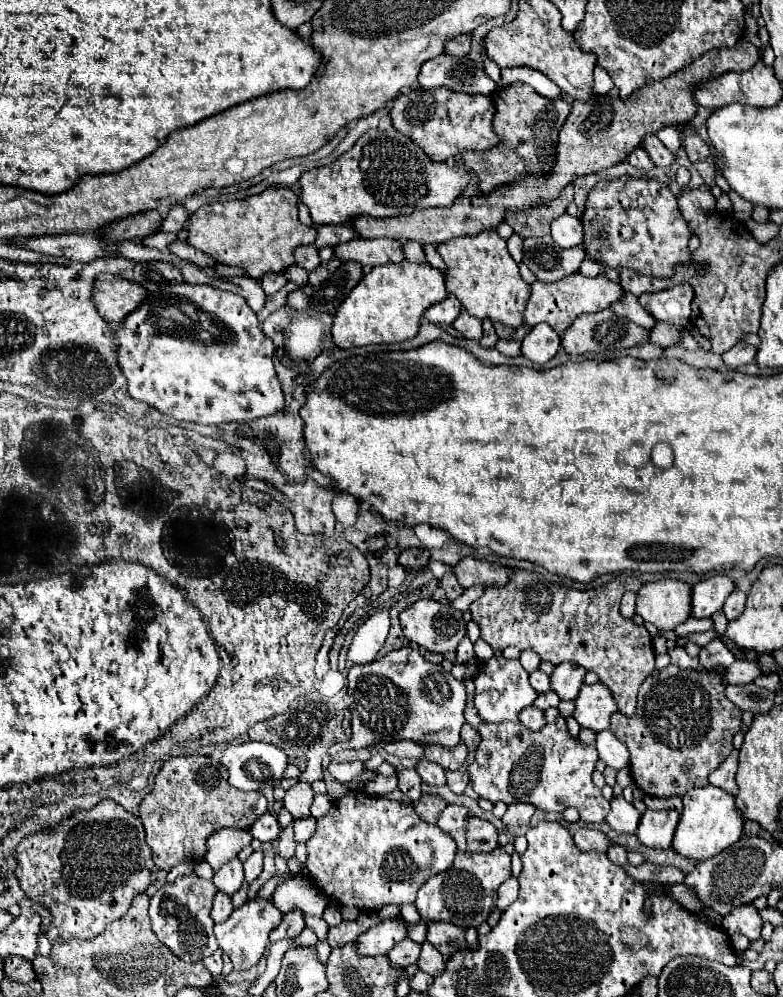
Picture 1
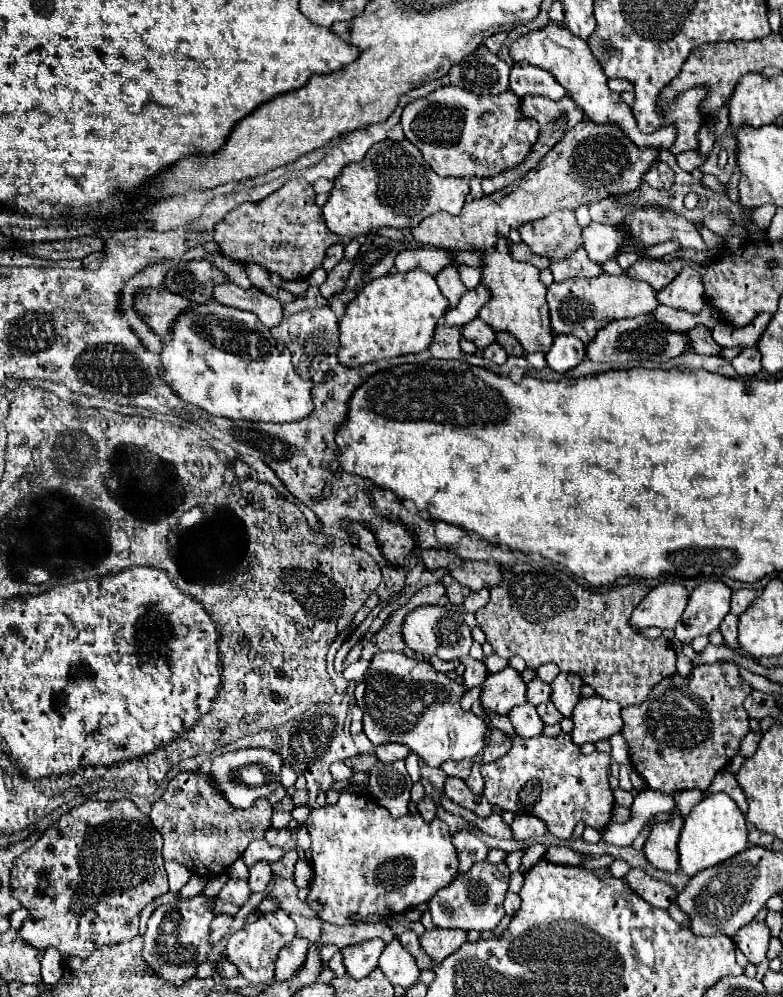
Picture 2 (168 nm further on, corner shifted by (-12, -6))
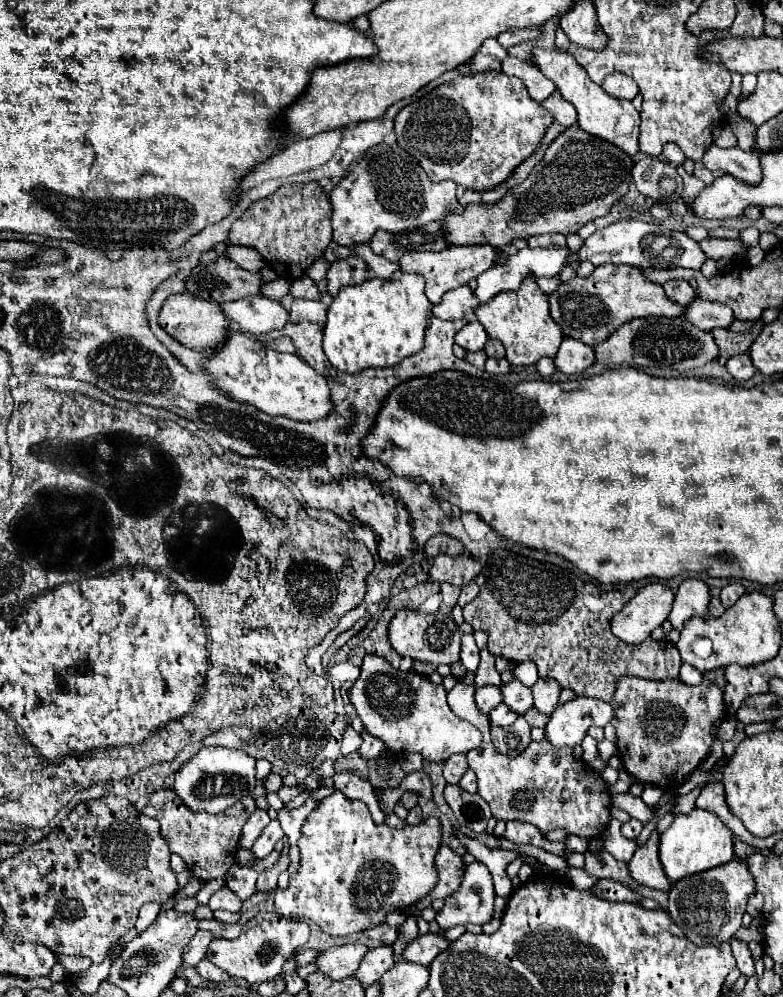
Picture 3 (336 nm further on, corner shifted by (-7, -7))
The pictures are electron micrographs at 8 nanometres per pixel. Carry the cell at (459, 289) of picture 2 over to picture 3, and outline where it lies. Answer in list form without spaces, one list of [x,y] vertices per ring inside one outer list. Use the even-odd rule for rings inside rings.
[[[459,286],[455,290],[449,290],[441,304],[433,306],[433,316],[441,318],[441,320],[459,320],[463,318],[463,312],[467,308],[477,308],[479,302],[475,300],[473,292],[469,286]]]

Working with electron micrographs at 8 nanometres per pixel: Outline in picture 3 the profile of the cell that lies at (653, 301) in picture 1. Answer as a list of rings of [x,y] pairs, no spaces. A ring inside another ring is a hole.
[[[669,280],[663,286],[663,290],[665,290],[667,298],[677,302],[679,306],[689,306],[691,300],[693,300],[693,290],[691,290],[691,286],[685,280]]]

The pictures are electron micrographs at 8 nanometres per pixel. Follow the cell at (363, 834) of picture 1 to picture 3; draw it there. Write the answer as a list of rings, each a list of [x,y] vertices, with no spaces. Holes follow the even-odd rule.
[[[333,792],[317,802],[303,824],[303,836],[299,840],[301,868],[299,874],[291,878],[287,890],[275,890],[275,910],[285,918],[305,916],[329,936],[347,936],[377,926],[389,912],[417,904],[435,888],[435,882],[439,880],[435,868],[439,846],[441,822],[437,816],[427,816],[417,826],[391,828],[387,824],[375,824],[365,802],[349,800],[341,792]]]

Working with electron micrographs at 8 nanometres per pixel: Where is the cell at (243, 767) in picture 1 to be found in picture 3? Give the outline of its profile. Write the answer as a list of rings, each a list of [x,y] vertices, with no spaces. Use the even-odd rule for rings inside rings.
[[[203,748],[199,750],[179,772],[175,772],[173,790],[179,798],[195,812],[205,810],[211,814],[219,814],[249,796],[255,788],[255,764],[257,760],[237,748]]]

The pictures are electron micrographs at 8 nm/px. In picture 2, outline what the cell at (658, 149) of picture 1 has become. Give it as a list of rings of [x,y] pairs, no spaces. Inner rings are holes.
[[[696,149],[696,151],[684,151],[684,153],[680,153],[676,159],[678,159],[678,165],[680,165],[684,171],[692,171],[692,169],[702,167],[708,157],[702,155],[702,153]]]

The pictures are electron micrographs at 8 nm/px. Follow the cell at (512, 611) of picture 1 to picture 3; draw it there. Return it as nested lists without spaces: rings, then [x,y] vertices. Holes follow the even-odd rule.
[[[521,544],[495,550],[475,582],[481,592],[463,608],[463,616],[475,630],[487,632],[487,650],[513,662],[535,662],[539,676],[555,678],[577,696],[611,700],[617,680],[623,676],[645,680],[679,678],[681,658],[673,642],[649,638],[641,644],[625,644],[611,634],[613,616],[637,594],[631,586],[627,590],[597,586],[583,580],[581,572],[565,558]]]

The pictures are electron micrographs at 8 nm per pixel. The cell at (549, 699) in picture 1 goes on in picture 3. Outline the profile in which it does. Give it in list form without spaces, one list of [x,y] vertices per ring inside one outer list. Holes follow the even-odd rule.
[[[531,708],[529,712],[525,712],[525,716],[523,716],[527,722],[529,722],[529,726],[533,728],[533,726],[539,726],[539,728],[545,728],[547,726],[547,722],[549,722],[549,716],[543,716],[537,708]]]

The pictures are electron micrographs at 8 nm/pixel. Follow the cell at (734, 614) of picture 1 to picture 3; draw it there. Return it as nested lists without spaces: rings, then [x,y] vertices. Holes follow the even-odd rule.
[[[729,584],[721,590],[721,602],[725,608],[731,608],[743,594],[745,594],[745,588],[741,584]]]

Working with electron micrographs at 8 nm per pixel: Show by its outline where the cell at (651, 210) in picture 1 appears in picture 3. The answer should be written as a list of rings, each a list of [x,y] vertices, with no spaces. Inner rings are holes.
[[[705,238],[699,242],[701,250],[707,254],[707,258],[737,258],[743,256],[747,250],[739,240],[715,240],[715,238]]]

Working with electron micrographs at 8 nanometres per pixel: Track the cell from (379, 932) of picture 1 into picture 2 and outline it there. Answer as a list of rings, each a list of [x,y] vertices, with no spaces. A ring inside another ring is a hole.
[[[370,939],[370,941],[362,941],[362,943],[340,949],[340,953],[344,957],[346,973],[354,979],[368,977],[376,969],[378,957],[384,951],[384,947],[386,947],[384,941]]]

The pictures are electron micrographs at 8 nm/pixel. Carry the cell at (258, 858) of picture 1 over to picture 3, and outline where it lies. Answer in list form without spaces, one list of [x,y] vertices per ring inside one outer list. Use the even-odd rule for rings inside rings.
[[[233,864],[231,870],[225,876],[225,886],[235,890],[241,900],[247,900],[251,894],[255,894],[255,884],[257,884],[257,872],[253,868],[243,868]]]

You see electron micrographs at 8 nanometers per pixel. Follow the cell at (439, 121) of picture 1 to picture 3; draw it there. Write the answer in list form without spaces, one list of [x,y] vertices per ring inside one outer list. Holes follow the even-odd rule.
[[[489,72],[475,76],[457,76],[453,82],[441,84],[433,92],[405,106],[395,116],[395,134],[399,146],[403,146],[403,150],[419,160],[433,182],[453,180],[463,188],[481,192],[507,180],[519,166],[519,162],[523,162],[537,150],[549,124],[551,114],[547,114],[547,110],[543,110],[543,106],[527,94],[523,82],[519,82],[517,78],[507,78],[505,74]]]

